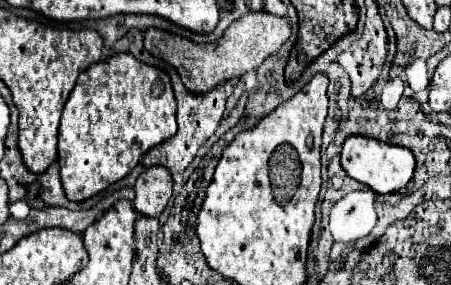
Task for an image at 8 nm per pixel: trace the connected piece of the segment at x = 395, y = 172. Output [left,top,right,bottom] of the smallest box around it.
[342,135,414,195]

